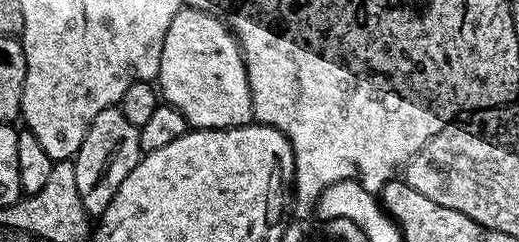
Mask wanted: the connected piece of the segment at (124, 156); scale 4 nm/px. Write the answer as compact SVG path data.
M109 106L88 128L88 136L84 136L84 144L80 144L78 153L72 161L76 172L76 192L80 192L80 204L84 204L87 214L101 216L108 204L112 204L112 196L128 180L128 172L136 168L143 157L140 148L138 127L128 124L124 112L118 106Z

